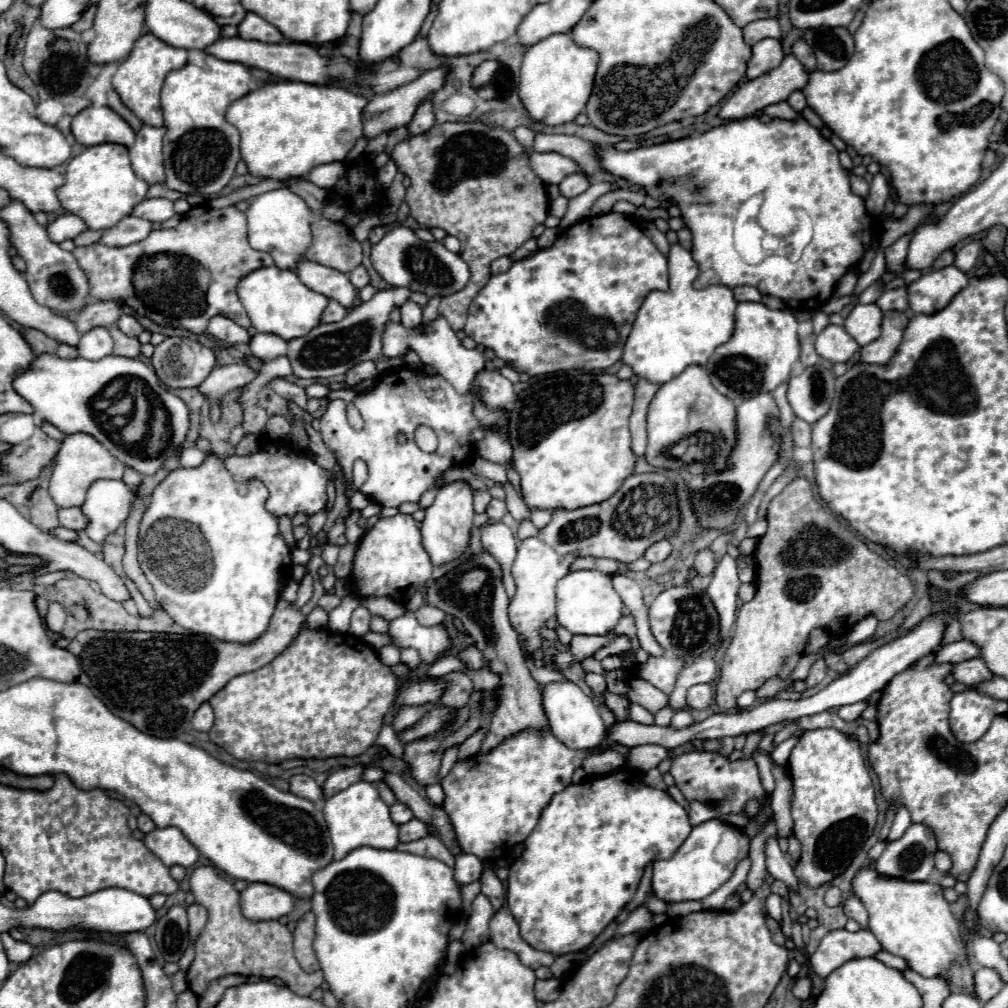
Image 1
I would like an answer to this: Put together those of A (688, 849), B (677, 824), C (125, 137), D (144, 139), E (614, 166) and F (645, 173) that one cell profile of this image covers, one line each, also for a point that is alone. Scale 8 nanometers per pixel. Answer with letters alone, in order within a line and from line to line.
A
B
C
D
E F

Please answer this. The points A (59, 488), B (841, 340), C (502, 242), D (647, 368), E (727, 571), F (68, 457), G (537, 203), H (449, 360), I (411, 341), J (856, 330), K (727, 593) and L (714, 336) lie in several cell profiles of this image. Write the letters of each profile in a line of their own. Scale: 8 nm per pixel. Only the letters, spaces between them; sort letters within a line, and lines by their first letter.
A F
B
C G
D L
E K
H I
J

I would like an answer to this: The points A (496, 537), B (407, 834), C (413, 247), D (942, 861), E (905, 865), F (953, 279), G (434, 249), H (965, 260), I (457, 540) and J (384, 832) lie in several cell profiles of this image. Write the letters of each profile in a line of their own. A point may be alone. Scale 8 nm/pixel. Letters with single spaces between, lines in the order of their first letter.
A
B
C G
D
E
F
H
I
J

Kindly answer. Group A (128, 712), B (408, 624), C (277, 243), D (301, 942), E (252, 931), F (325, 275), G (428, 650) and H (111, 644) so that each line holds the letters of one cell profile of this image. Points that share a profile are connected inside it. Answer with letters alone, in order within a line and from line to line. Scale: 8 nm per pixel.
A H
B G
C
D
E
F

